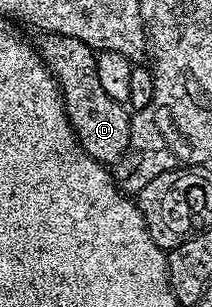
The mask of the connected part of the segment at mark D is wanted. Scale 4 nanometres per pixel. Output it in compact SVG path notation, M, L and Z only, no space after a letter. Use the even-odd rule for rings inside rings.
M44 34L39 43L38 58L59 85L63 97L63 109L67 114L69 125L79 138L79 144L104 165L114 165L127 152L129 133L131 132L131 115L122 103L114 103L105 94L101 80L97 77L96 52L85 41L64 39L62 35Z

